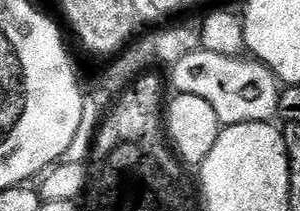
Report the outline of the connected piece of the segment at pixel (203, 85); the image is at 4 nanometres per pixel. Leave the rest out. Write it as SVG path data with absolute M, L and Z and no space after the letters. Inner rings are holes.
M198 50L179 58L171 66L173 72L173 92L195 94L204 98L219 114L222 125L246 124L247 122L269 122L277 116L281 88L270 68L260 60L241 56L224 56L214 52Z

